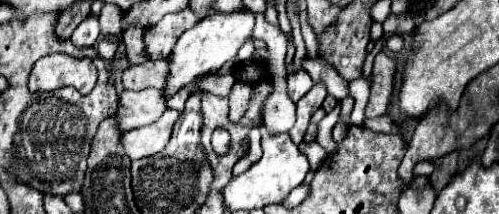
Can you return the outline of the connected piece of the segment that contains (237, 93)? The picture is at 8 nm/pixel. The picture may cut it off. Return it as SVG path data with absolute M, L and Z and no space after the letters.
M236 81L230 91L230 103L232 103L232 119L240 121L246 113L246 83Z

